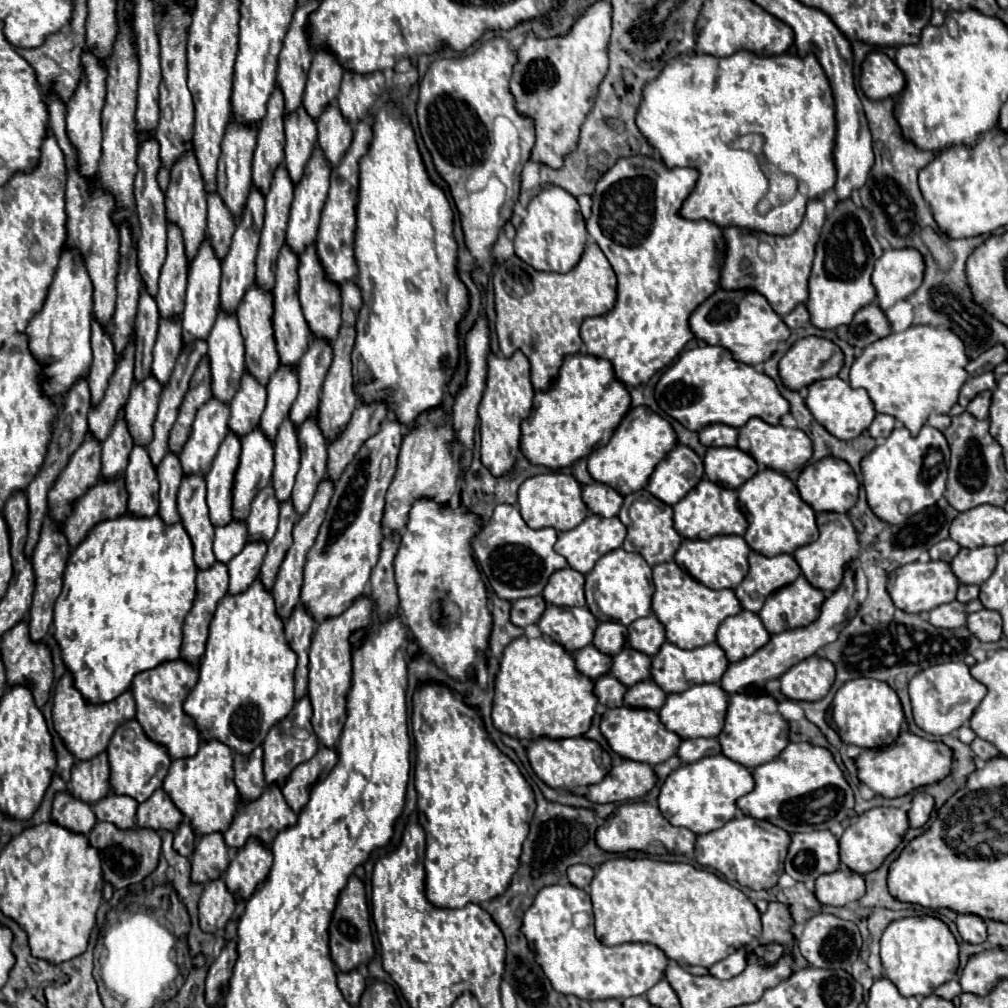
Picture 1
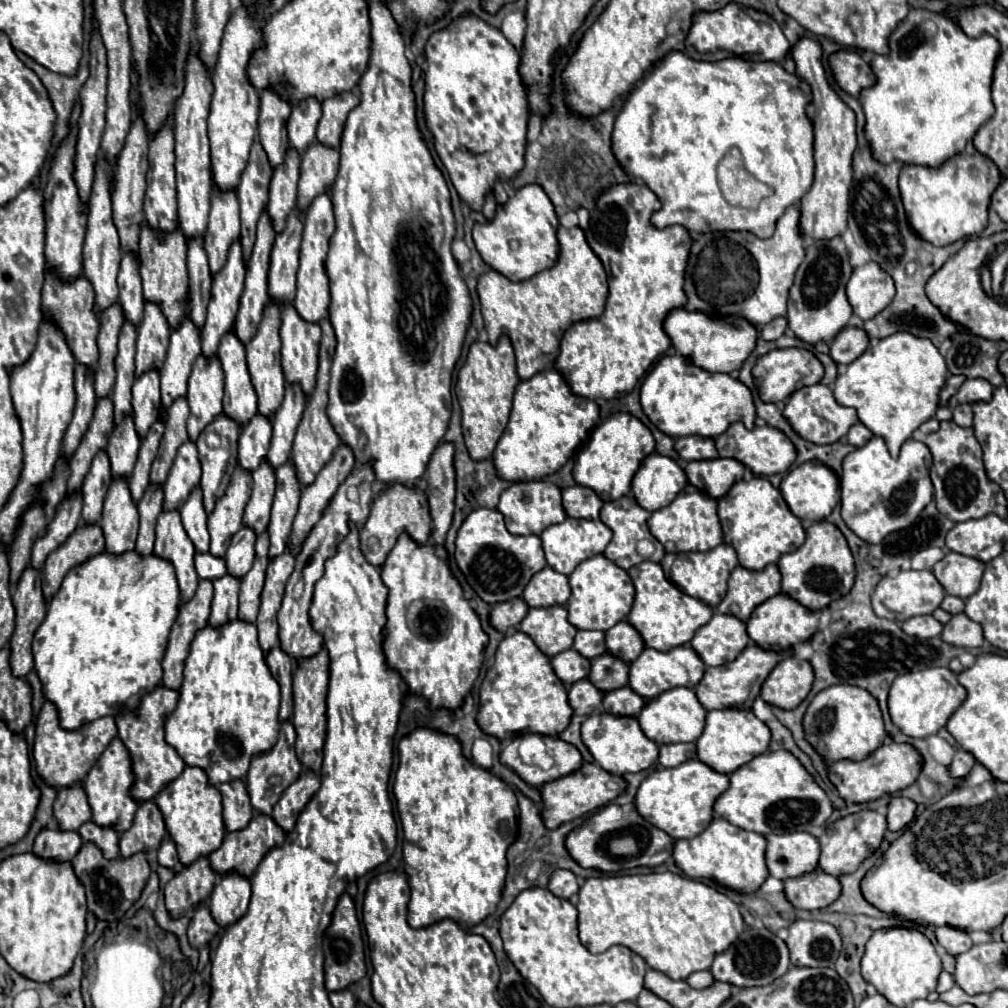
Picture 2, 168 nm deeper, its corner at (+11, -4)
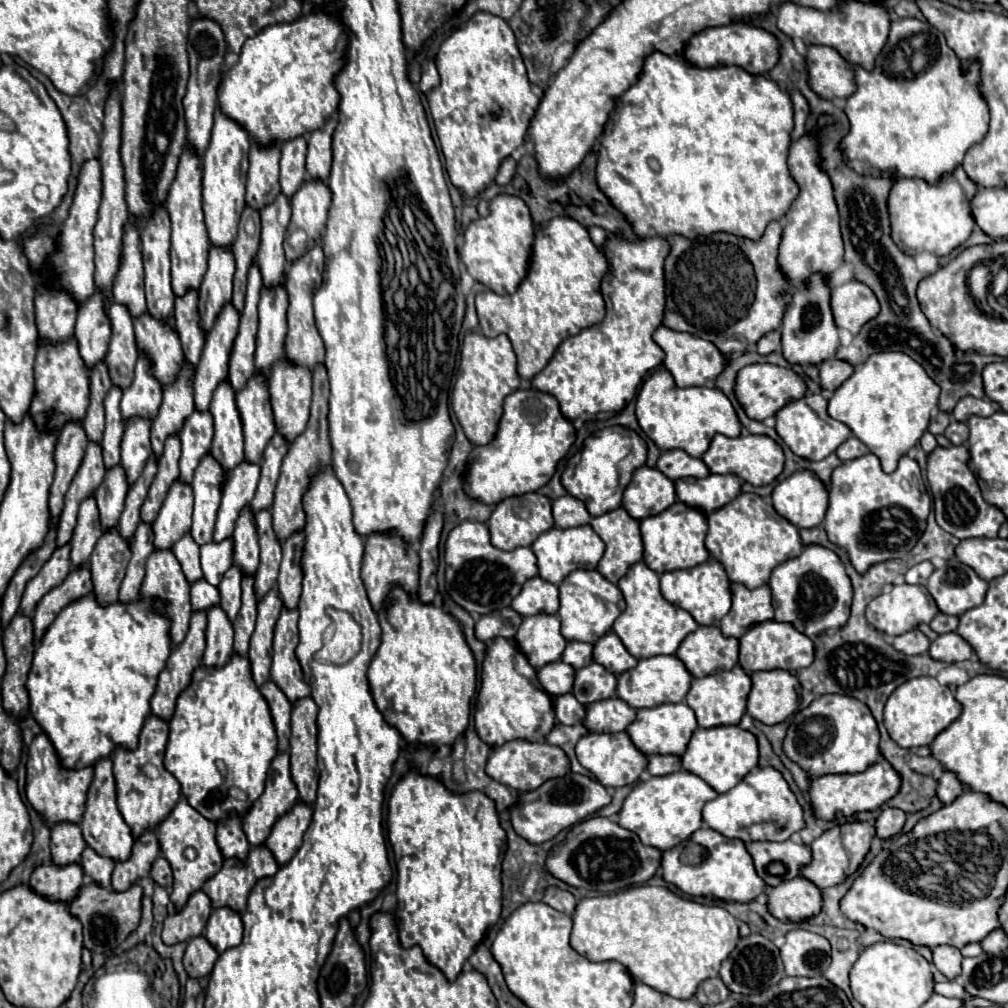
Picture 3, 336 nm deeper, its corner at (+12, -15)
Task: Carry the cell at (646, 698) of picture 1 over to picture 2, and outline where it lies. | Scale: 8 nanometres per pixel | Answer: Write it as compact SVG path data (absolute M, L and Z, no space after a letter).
M619 687L603 693L603 709L611 715L637 717L643 705L645 705L645 699L639 697L631 687Z

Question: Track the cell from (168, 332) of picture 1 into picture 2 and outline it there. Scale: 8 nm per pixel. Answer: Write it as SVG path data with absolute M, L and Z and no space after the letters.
M149 371L135 379L133 385L133 423L137 435L143 439L149 431L149 427L157 421L159 417L159 373Z

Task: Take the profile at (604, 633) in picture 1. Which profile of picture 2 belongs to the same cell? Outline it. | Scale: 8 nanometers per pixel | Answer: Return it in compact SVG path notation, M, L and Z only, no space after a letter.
M577 631L573 643L575 643L575 651L581 653L585 659L597 657L605 653L605 645L603 645L603 631Z

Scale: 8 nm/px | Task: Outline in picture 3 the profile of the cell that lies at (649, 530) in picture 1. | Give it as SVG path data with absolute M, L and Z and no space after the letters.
M618 508L592 518L590 526L606 544L606 552L598 562L598 572L616 584L632 564L644 558L640 522L624 508Z

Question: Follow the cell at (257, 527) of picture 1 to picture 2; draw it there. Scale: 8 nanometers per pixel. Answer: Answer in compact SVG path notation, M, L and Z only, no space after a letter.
M247 527L235 533L225 555L225 565L229 575L241 579L251 569L255 559L255 539L257 539L255 533L251 533L251 529Z

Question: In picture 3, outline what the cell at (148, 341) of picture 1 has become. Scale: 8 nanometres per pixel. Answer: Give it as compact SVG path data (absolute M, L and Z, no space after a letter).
M112 386L108 396L106 396L106 402L104 402L106 430L104 430L104 438L100 442L106 468L120 462L120 442L124 436L124 418L120 414L120 400L122 400L122 388Z

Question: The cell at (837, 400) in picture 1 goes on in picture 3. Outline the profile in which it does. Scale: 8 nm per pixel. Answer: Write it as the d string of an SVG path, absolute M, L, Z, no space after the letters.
M814 394L800 400L792 400L776 414L776 432L796 456L802 456L806 460L824 460L832 452L836 452L836 448L852 434L844 422L838 422L828 416L826 406L826 398Z

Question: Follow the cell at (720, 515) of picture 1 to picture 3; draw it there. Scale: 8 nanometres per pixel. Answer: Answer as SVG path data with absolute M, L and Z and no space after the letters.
M676 502L656 516L640 520L640 532L644 542L644 562L658 574L678 568L694 568L710 558L710 552L706 552L704 546L706 516L704 512L698 512L698 508L690 508L682 502Z

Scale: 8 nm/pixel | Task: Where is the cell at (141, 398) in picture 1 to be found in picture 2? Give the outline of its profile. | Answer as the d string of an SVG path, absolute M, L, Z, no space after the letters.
M131 415L123 419L111 433L109 445L107 445L107 455L111 463L111 475L113 477L123 477L129 479L137 461L137 451L139 451L139 435L135 433L135 425Z

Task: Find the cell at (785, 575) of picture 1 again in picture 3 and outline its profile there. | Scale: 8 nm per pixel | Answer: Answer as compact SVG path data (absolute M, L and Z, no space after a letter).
M732 584L732 608L722 618L720 630L724 636L742 638L742 634L760 622L774 618L770 588L764 584L760 588L746 588L744 584Z

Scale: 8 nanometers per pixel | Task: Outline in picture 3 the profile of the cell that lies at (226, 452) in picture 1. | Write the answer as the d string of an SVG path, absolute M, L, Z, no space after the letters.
M190 532L186 536L182 536L182 540L178 540L174 546L174 554L182 564L182 570L188 578L188 582L200 580L202 578L202 568L200 568L200 546L194 544L194 538L190 536Z

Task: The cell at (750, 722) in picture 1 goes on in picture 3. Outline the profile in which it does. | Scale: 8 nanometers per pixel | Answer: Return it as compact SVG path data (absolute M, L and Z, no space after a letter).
M714 726L714 728L698 728L688 742L686 752L682 754L682 766L700 776L706 784L710 784L718 794L734 788L752 768L758 766L758 738L742 730L740 726Z

